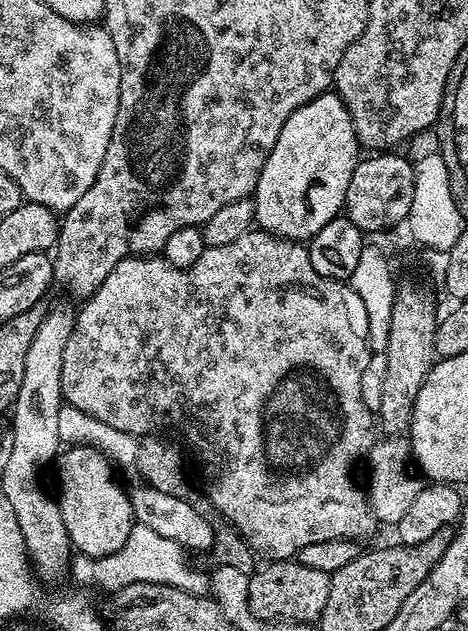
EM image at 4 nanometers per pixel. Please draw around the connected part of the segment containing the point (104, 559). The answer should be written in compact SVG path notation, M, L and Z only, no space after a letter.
M136 523L123 543L119 552L111 552L111 556L87 556L74 553L69 559L70 579L78 582L78 587L92 588L94 591L122 590L127 584L161 584L179 590L186 590L189 594L201 594L206 589L207 578L200 574L189 563L190 555L186 549L164 536L159 536L154 529L147 528L143 523Z

